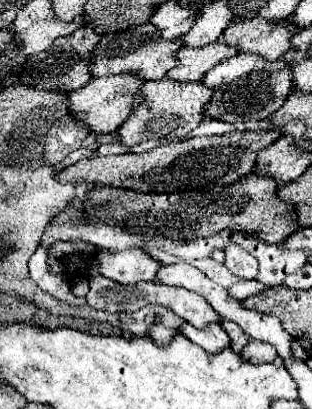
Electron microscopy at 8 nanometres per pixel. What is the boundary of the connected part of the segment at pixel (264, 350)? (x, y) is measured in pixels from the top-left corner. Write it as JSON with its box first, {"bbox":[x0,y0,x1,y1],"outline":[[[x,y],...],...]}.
{"bbox":[241,340,277,364],"outline":[[[251,340],[245,346],[245,350],[241,352],[241,356],[251,364],[265,364],[265,362],[273,362],[277,358],[275,348],[271,348],[271,344],[263,344],[259,340]]]}

